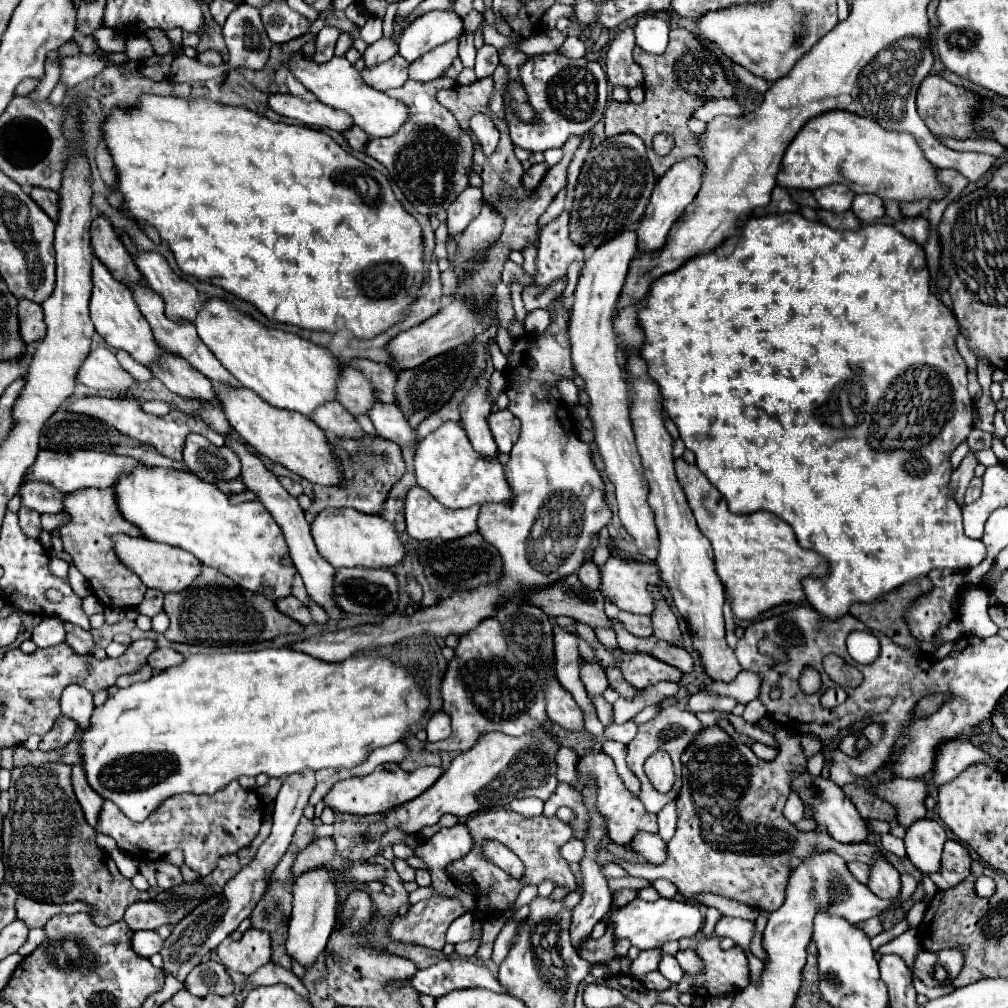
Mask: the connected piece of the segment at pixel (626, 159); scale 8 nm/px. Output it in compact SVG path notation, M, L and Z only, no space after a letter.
M621 134L603 140L599 146L591 148L579 174L575 188L575 206L571 212L571 240L579 246L593 244L601 246L605 240L613 238L625 228L637 228L657 178L653 176L651 164L647 160L647 150L637 136Z

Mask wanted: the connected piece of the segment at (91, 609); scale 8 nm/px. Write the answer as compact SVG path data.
M89 594L85 600L83 600L83 608L85 608L85 614L91 616L91 614L97 614L97 612L103 612L103 604L97 600L97 596Z

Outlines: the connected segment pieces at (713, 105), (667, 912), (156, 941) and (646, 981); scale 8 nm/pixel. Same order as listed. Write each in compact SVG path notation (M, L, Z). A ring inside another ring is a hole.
M721 98L721 100L709 100L707 104L703 104L697 112L695 112L695 118L703 120L703 122L709 122L713 120L715 116L741 116L743 114L743 106L737 102L737 100L727 100L727 98Z
M635 898L623 908L613 908L611 910L611 920L613 920L613 930L617 938L629 938L633 946L639 950L651 950L651 948L661 948L665 942L671 940L681 940L695 936L705 918L701 910L695 904L689 904L687 900L669 900L669 898L659 898L655 902L645 902L641 898Z
M135 932L131 944L133 944L133 950L143 958L151 958L163 948L163 940L157 932Z
M659 972L645 974L645 976L641 978L641 982L643 982L643 986L649 988L649 990L659 990L659 988L667 988L667 986L669 986L669 980L663 978Z

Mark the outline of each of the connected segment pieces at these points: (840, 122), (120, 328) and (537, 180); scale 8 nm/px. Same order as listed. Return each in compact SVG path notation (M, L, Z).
M825 112L825 116L817 116L805 124L805 128L795 136L789 144L779 174L777 184L785 188L799 188L799 190L815 190L829 184L849 184L857 194L875 194L881 200L895 200L895 202L915 202L915 200L941 200L949 194L949 186L937 180L937 166L931 164L921 148L915 142L915 136L909 132L893 132L885 130L873 120L853 116L851 112Z
M93 260L93 296L91 296L91 320L95 324L95 330L101 334L101 338L117 350L125 350L127 354L133 356L133 360L137 360L139 364L151 368L151 366L159 366L161 364L161 348L155 344L153 332L147 324L147 320L143 318L141 310L137 308L133 294L129 292L129 288L125 288L123 284L117 284L117 280L111 278L109 270Z
M543 162L543 164L533 164L533 166L525 172L525 176L523 176L523 186L525 186L527 190L535 190L535 188L541 184L541 180L543 180L543 176L545 176L547 170L549 170L549 164L547 164L547 162Z

